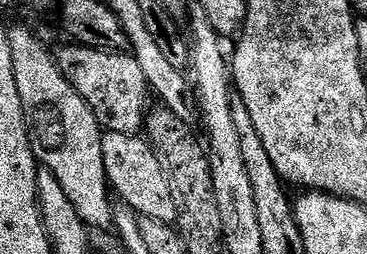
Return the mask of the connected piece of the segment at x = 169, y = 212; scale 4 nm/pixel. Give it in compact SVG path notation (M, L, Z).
M105 132L101 136L101 169L105 172L108 189L121 197L120 201L131 207L138 216L159 220L166 224L176 223L175 200L171 200L171 188L167 188L167 176L163 176L163 168L159 164L159 156L155 156L144 137L123 132Z

